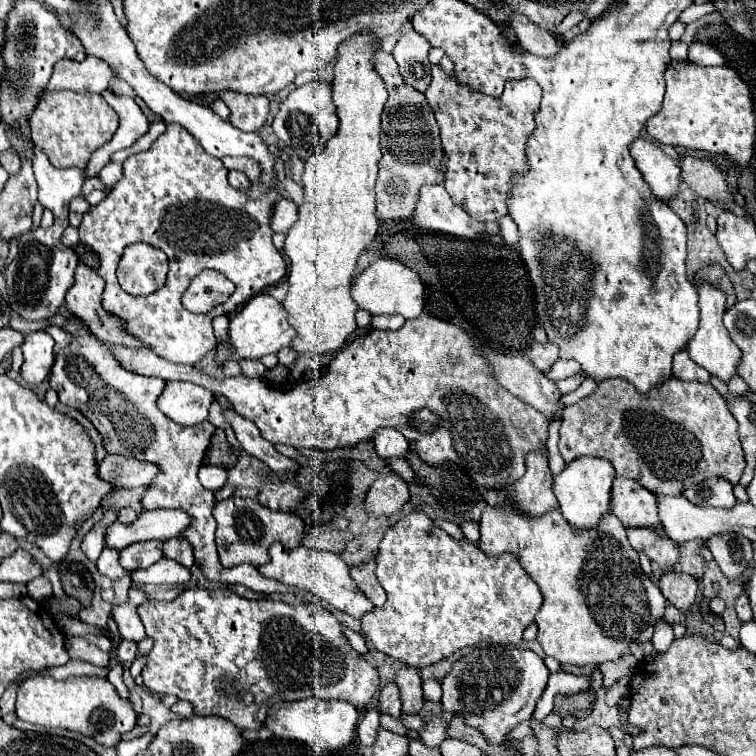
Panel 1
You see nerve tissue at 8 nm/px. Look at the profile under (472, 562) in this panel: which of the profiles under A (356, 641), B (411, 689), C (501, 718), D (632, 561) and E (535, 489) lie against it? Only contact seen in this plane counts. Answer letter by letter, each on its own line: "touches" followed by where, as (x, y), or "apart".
A: touches (365, 638)
B: touches (412, 665)
C: touches (490, 643)
D: touches (523, 568)
E: apart

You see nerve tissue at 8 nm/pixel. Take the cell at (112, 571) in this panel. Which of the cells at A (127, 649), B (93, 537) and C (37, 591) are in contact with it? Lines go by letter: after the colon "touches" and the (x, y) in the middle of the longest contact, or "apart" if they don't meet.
A: apart
B: touches (99, 553)
C: apart

